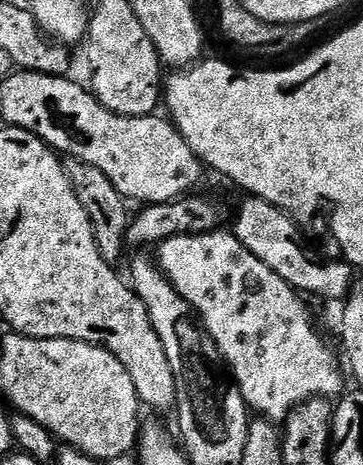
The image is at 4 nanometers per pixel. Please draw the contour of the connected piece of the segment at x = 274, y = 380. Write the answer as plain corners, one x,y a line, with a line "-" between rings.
223,232
181,233
171,237
158,246
157,264
169,283
173,283
175,290
195,308
204,329
217,343
248,410
260,418
282,423
287,420
292,409
310,397
331,399
342,394
345,389
345,369
340,354
335,354
330,343
319,334
303,302
306,300
289,283
285,283
281,275
273,275
273,271
269,271
269,267
265,267
257,255
249,252
235,238
234,232

